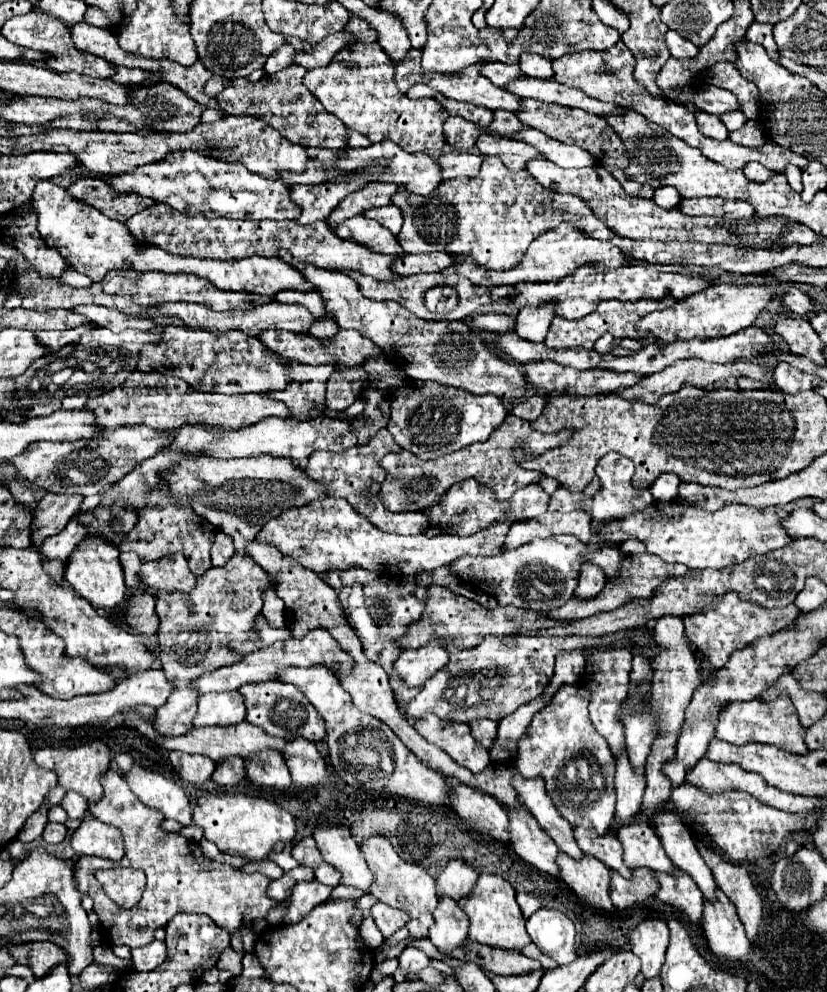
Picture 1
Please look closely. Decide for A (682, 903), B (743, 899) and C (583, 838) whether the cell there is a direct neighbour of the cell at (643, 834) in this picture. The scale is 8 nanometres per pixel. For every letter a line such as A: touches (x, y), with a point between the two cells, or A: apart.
A: touches (666, 873)
B: apart
C: touches (622, 851)

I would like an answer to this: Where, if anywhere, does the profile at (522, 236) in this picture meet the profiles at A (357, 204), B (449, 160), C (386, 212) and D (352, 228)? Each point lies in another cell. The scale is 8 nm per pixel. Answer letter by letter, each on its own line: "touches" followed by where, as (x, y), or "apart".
A: touches (394, 193)
B: touches (467, 176)
C: touches (401, 215)
D: touches (400, 245)

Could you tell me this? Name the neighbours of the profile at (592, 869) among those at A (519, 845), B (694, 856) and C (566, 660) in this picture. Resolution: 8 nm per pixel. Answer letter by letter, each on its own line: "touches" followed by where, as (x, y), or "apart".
A: touches (558, 865)
B: apart
C: apart

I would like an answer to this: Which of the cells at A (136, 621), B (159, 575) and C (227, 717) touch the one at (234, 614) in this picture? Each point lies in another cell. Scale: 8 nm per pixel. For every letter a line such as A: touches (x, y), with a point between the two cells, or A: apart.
A: touches (157, 617)
B: touches (180, 591)
C: touches (194, 711)

